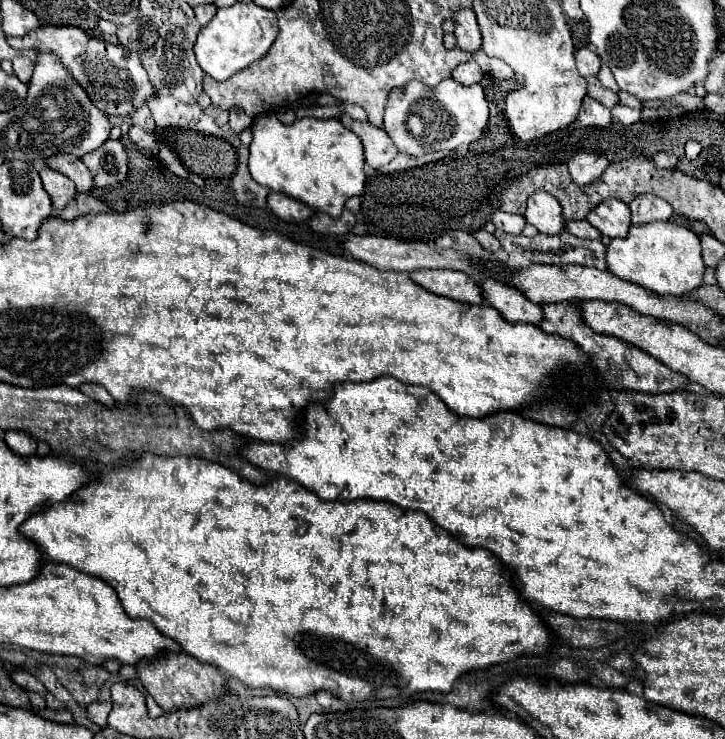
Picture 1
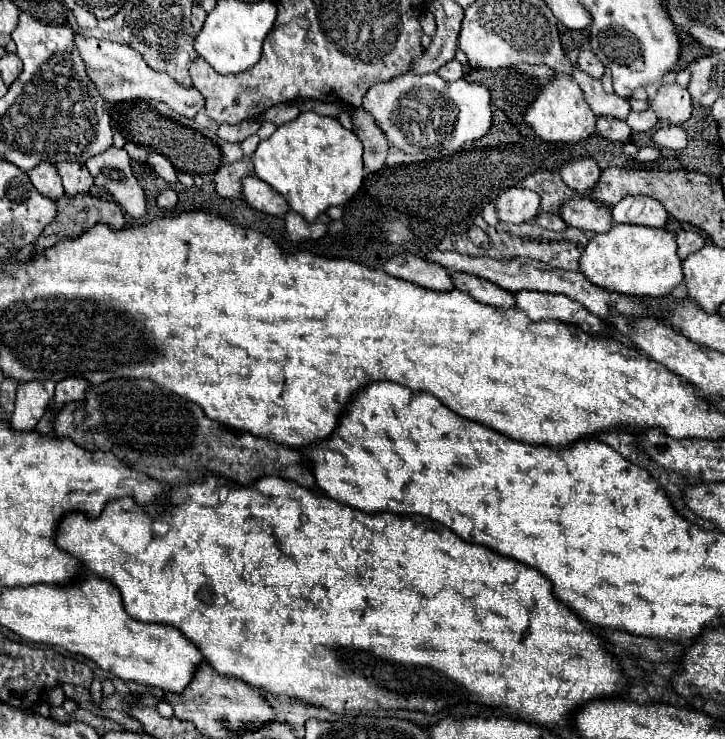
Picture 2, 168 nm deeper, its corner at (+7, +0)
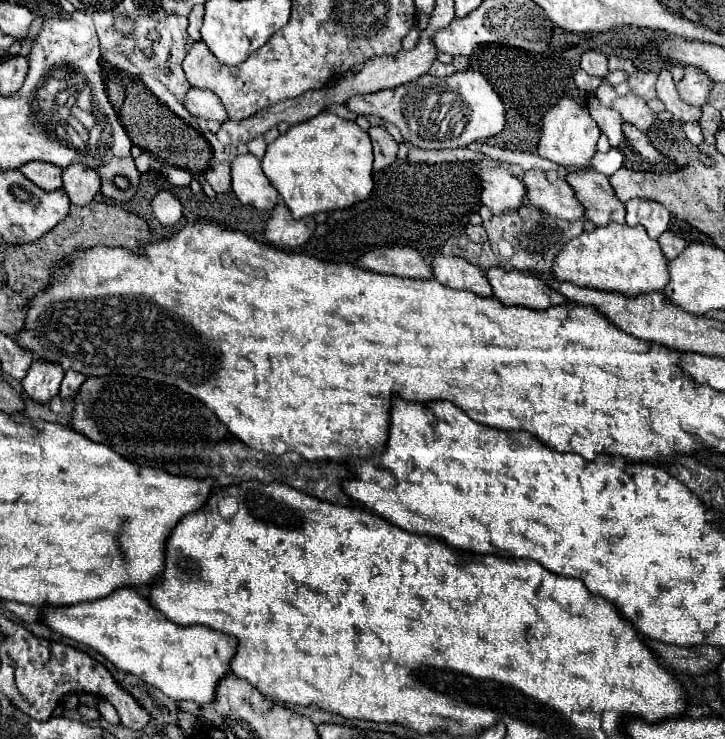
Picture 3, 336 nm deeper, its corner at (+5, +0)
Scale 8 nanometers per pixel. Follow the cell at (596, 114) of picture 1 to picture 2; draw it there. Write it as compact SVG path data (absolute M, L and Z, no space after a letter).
M598 117L596 133L610 141L628 141L632 135L632 129L626 125L626 121L620 121L620 119L610 121L606 117Z

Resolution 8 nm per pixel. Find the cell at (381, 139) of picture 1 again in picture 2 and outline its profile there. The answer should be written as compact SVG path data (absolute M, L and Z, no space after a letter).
M364 109L354 111L352 121L354 133L360 137L364 145L364 167L370 171L378 171L388 155L388 141L382 129L376 125L374 117L370 117L370 113L366 113Z

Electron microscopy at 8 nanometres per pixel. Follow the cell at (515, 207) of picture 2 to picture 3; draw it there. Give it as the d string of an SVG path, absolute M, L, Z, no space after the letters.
M480 167L476 177L482 185L480 199L492 213L516 211L526 199L524 183L504 167Z

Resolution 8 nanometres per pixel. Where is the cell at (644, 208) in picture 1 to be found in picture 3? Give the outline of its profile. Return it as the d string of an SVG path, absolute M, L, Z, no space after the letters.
M630 199L626 203L626 221L628 225L642 225L652 239L658 239L670 223L670 211L650 199Z

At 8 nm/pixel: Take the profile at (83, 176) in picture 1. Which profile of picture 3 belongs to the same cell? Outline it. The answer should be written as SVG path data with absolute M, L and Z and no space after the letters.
M72 163L68 169L64 169L62 181L64 181L64 191L68 193L70 201L80 207L92 203L94 195L100 191L98 173L82 163Z

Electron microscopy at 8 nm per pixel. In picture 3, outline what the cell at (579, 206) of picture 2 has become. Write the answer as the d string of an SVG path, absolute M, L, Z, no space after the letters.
M530 169L522 175L522 181L528 191L528 201L542 213L568 221L584 217L584 209L580 201L576 201L572 187L564 179L564 173Z

